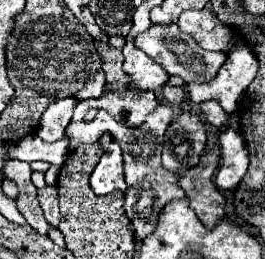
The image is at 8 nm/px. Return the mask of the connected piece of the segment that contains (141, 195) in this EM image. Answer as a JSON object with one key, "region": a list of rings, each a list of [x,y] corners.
{"region":[[[161,104],[161,106],[157,106],[157,110],[153,110],[153,114],[149,114],[149,118],[141,126],[127,128],[127,126],[121,126],[119,122],[115,122],[109,114],[105,114],[105,110],[99,110],[95,120],[81,122],[81,124],[69,124],[67,132],[65,132],[65,136],[73,138],[71,148],[75,148],[79,144],[91,144],[93,142],[93,134],[97,134],[97,132],[101,132],[101,134],[109,132],[121,144],[121,148],[123,148],[125,182],[127,182],[123,210],[125,210],[127,218],[131,220],[131,226],[133,226],[133,232],[135,232],[135,240],[143,240],[149,234],[153,234],[161,210],[169,202],[181,200],[185,196],[181,186],[177,184],[177,174],[165,170],[163,164],[161,164],[163,136],[165,136],[165,130],[167,130],[171,118],[173,118],[173,110],[169,106],[165,106],[165,104]]]}

